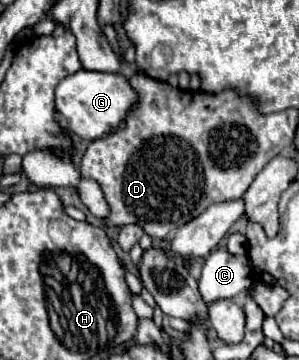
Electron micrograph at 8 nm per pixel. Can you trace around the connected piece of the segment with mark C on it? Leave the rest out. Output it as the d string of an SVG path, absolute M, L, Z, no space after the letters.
M215 249L203 265L199 293L205 305L217 299L233 299L251 285L253 269L247 255L231 255L225 249Z

